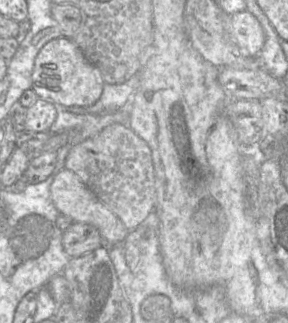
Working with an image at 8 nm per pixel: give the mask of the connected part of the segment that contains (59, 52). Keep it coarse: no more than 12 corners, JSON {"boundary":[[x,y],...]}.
{"boundary":[[69,38],[38,53],[32,87],[62,106],[90,106],[105,81]]}

